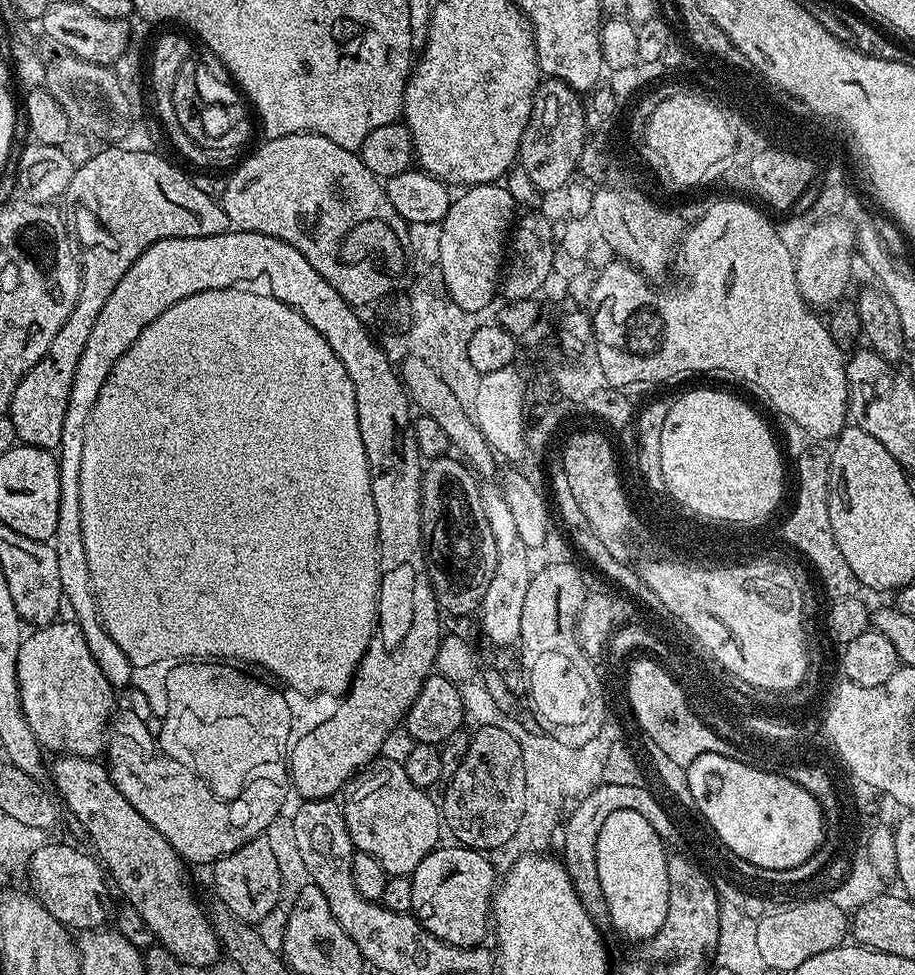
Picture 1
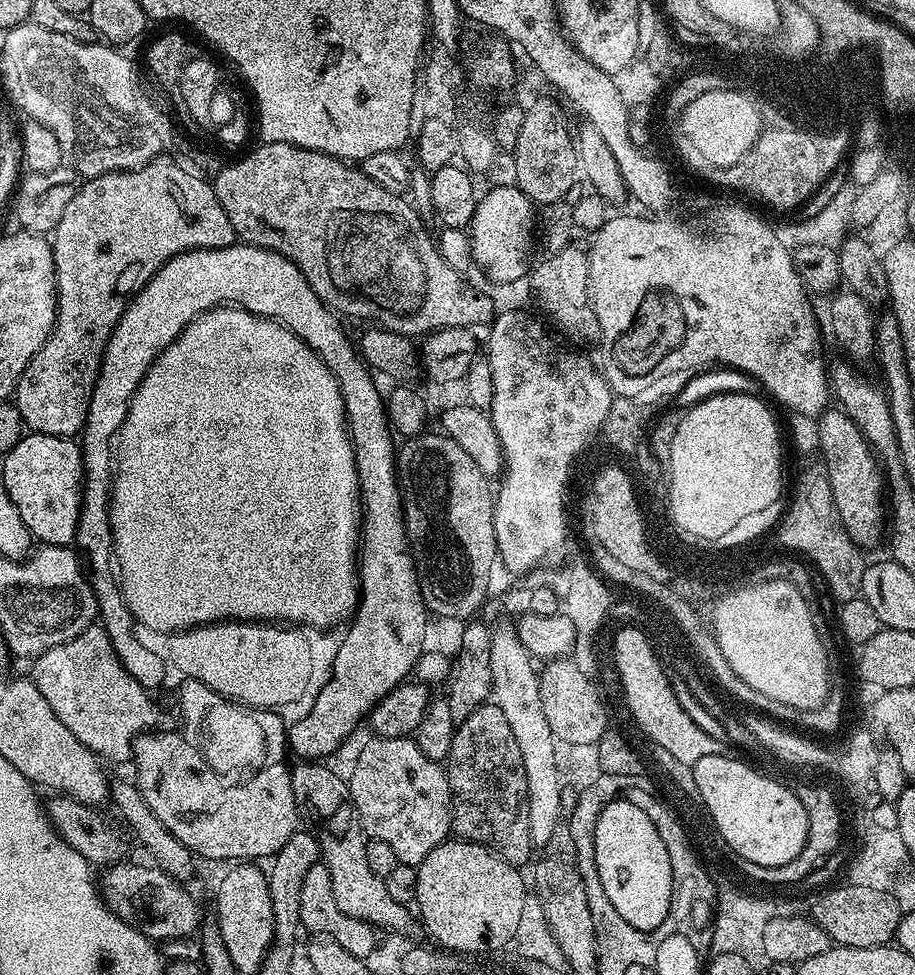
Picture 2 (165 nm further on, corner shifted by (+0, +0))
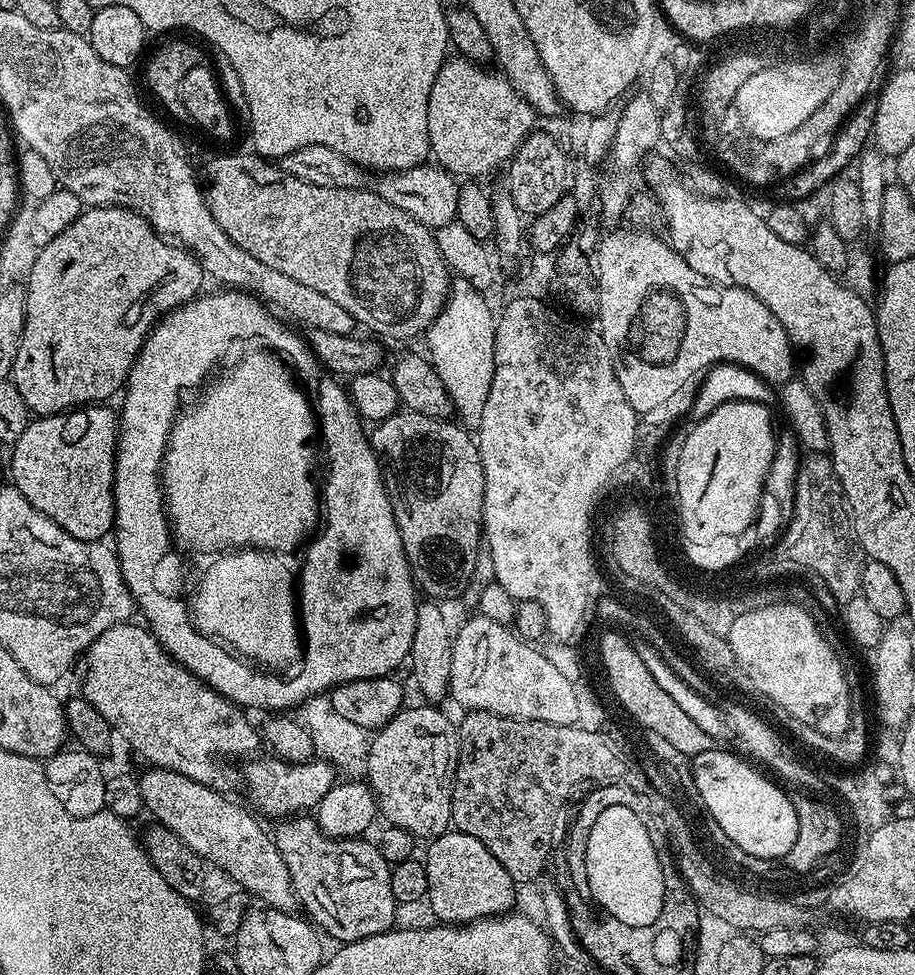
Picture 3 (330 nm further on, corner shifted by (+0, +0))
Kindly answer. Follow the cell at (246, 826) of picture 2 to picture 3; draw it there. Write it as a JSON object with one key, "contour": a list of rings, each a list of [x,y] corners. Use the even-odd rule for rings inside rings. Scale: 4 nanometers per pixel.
{"contour":[[[279,758],[267,759],[251,761],[244,784],[253,802],[268,816],[287,818],[315,809],[338,780],[337,769],[325,760],[313,758],[307,764],[286,764]]]}

